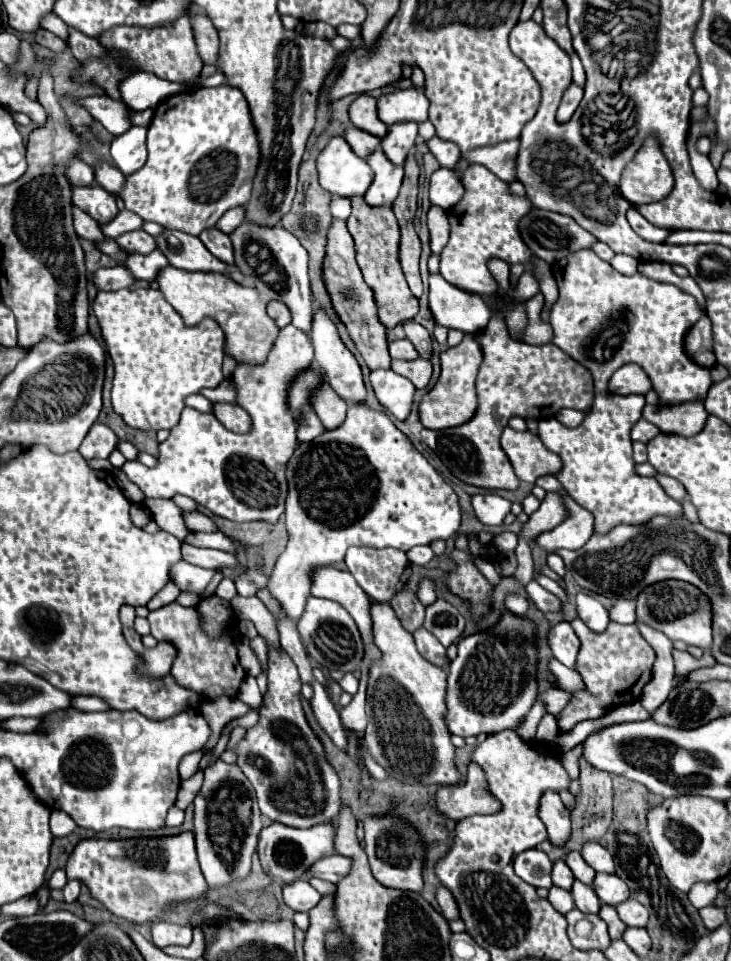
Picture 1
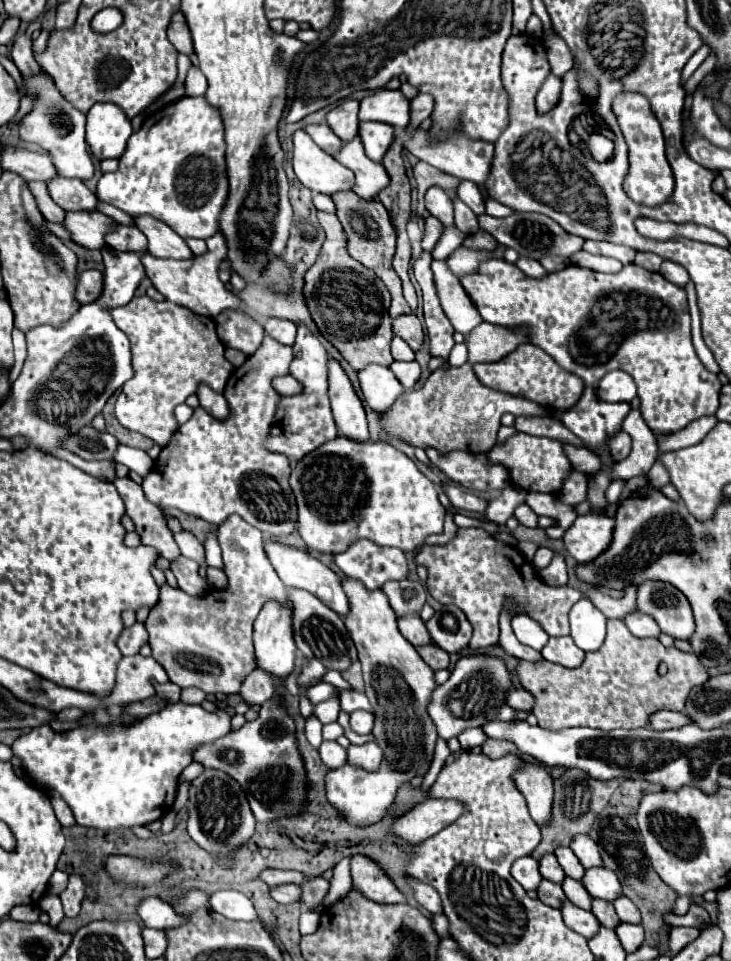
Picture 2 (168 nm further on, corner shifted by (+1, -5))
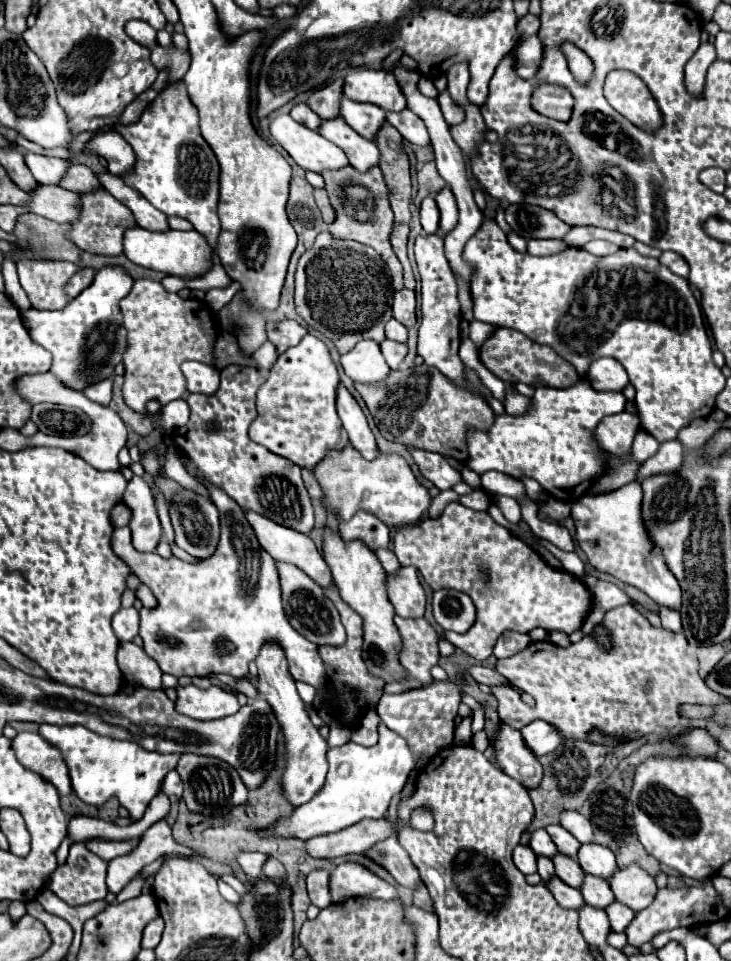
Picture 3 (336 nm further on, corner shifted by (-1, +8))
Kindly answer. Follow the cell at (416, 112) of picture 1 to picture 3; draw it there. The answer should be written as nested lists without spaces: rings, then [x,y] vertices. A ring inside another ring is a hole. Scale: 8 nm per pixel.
[[[358,67],[351,68],[349,72],[344,84],[346,98],[376,104],[386,112],[400,112],[406,108],[406,98],[392,72]]]

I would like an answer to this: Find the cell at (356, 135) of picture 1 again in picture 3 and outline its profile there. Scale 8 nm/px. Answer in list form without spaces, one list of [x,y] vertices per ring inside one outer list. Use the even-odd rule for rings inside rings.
[[[296,104],[296,106],[290,110],[290,116],[292,116],[296,122],[306,124],[310,130],[320,130],[320,126],[322,126],[320,116],[316,116],[306,104]]]

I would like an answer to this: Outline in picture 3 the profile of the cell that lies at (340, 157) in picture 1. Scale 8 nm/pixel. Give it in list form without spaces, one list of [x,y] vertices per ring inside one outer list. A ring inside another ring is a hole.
[[[280,114],[272,120],[270,134],[304,170],[322,174],[324,170],[340,170],[350,164],[338,146],[304,124],[298,124],[288,114]]]

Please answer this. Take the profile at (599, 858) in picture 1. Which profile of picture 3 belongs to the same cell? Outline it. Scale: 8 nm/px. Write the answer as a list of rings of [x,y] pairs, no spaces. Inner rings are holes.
[[[562,812],[560,824],[562,824],[580,844],[590,844],[590,842],[592,842],[592,824],[590,824],[580,812]]]

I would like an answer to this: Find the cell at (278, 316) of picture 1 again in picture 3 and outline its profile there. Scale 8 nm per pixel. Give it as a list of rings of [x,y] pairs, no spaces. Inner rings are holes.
[[[282,320],[282,322],[268,322],[266,324],[268,330],[268,340],[276,346],[276,350],[282,354],[288,348],[296,346],[302,336],[306,334],[306,328],[302,324],[298,324],[296,320]]]

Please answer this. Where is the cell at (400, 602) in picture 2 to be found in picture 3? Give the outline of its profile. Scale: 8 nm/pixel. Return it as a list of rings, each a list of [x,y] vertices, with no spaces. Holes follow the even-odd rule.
[[[382,548],[380,552],[376,552],[376,556],[378,556],[382,568],[384,568],[390,576],[396,576],[396,572],[402,568],[400,562],[398,562],[398,558],[396,558],[396,554],[394,554],[392,550],[384,550],[384,548]]]

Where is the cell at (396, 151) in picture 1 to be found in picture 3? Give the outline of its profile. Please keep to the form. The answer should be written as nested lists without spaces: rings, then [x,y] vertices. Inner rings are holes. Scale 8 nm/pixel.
[[[342,98],[340,116],[366,140],[374,140],[378,128],[386,120],[386,112],[374,104],[360,104],[348,98]]]

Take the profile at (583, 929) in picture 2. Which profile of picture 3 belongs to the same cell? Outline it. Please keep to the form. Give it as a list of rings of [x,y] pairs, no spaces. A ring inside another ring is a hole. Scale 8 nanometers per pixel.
[[[554,876],[546,886],[548,886],[548,890],[556,896],[558,904],[562,904],[564,908],[568,908],[568,910],[580,910],[580,908],[586,906],[586,902],[584,902],[584,898],[580,896],[580,892],[578,892],[576,888],[564,884],[558,876]]]

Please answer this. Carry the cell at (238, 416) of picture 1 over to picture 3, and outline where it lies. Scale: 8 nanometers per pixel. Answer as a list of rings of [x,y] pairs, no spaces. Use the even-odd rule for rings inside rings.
[[[188,362],[182,368],[188,390],[190,392],[202,392],[202,394],[216,394],[220,388],[220,372],[216,368],[208,368],[208,364],[202,362]]]

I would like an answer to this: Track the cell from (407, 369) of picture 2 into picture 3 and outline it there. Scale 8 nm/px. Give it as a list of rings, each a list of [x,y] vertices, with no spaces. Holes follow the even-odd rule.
[[[384,340],[384,344],[380,344],[380,348],[382,348],[382,354],[384,354],[384,358],[392,370],[398,370],[400,364],[404,362],[406,354],[408,354],[406,344],[396,344],[392,340]]]

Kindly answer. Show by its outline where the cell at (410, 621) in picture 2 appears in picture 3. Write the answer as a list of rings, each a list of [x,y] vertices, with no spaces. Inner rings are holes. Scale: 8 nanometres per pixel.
[[[414,566],[400,568],[396,576],[388,576],[390,602],[398,616],[402,618],[422,618],[426,610],[426,594],[418,580],[418,570]]]

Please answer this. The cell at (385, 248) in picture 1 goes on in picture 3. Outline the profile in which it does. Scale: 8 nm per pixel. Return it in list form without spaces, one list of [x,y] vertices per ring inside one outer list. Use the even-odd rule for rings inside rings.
[[[346,166],[346,168],[340,168],[336,172],[324,172],[322,176],[326,180],[326,192],[330,196],[330,202],[336,210],[336,222],[332,222],[328,226],[328,232],[340,240],[354,240],[354,242],[372,246],[388,264],[388,268],[392,272],[394,288],[402,290],[404,288],[402,264],[390,246],[390,234],[394,228],[394,214],[390,210],[388,188],[384,184],[380,168],[376,166],[376,168],[370,168],[368,172],[360,174],[352,166]]]

